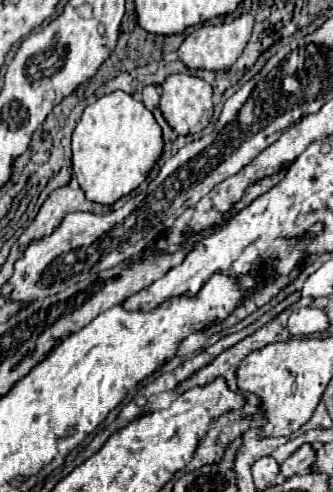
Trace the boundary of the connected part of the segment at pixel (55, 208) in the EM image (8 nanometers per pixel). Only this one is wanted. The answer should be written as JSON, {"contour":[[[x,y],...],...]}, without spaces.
{"contour":[[[70,185],[58,187],[56,191],[50,193],[50,197],[40,207],[32,225],[18,237],[16,243],[22,243],[22,247],[28,247],[32,241],[38,241],[38,239],[50,235],[62,223],[62,219],[72,211],[92,211],[98,215],[106,215],[110,211],[110,207],[88,201],[78,187],[76,189]]]}

